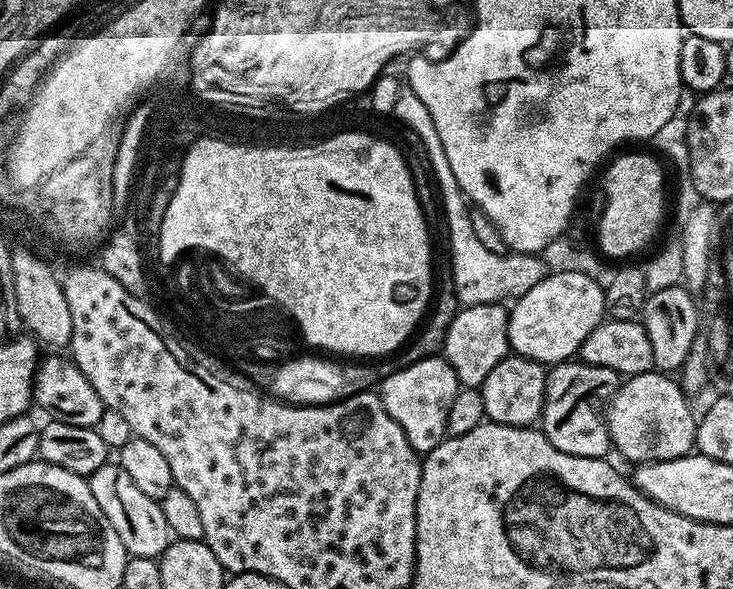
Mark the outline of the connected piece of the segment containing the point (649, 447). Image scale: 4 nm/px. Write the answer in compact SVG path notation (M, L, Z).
M660 370L643 372L637 376L629 376L617 388L612 399L606 405L606 423L608 436L612 439L612 448L620 451L633 465L649 464L655 460L673 460L689 455L696 447L697 413L692 413L688 405L685 389L671 380L671 375Z

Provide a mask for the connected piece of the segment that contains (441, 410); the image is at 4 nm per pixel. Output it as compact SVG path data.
M434 355L427 356L416 364L404 364L397 368L394 374L380 381L378 395L386 406L386 414L390 414L390 418L394 418L398 426L402 426L402 434L406 434L412 449L426 454L448 436L450 406L461 387L460 379L454 374L448 361Z

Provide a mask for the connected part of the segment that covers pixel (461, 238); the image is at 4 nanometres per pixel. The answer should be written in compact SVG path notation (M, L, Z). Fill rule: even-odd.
M401 87L398 102L394 102L391 115L395 119L400 119L416 135L420 139L419 147L426 154L430 154L432 169L440 184L442 216L448 219L448 244L452 247L452 288L457 296L455 299L464 306L498 304L511 301L517 296L526 294L526 290L538 286L538 282L542 282L545 276L549 275L548 267L544 265L539 255L514 251L494 254L494 250L486 250L486 246L478 242L477 236L474 235L472 214L466 203L466 197L454 178L454 170L450 170L450 162L446 162L446 150L442 150L442 138L438 138L438 130L434 130L434 118L430 118L430 110L426 110L422 98L418 98L418 94L414 94L412 88Z

